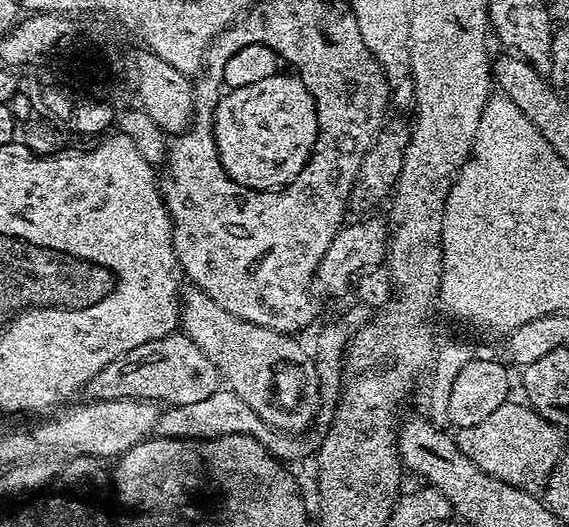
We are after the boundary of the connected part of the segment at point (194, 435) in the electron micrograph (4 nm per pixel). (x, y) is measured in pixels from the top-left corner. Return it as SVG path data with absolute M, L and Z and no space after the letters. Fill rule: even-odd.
M220 388L218 391L195 404L172 405L164 409L155 424L154 433L158 437L183 438L185 441L209 441L222 438L225 435L245 434L259 440L267 448L270 455L285 464L301 457L303 454L314 451L311 443L301 440L298 435L290 431L275 430L244 402L243 398L235 391Z

